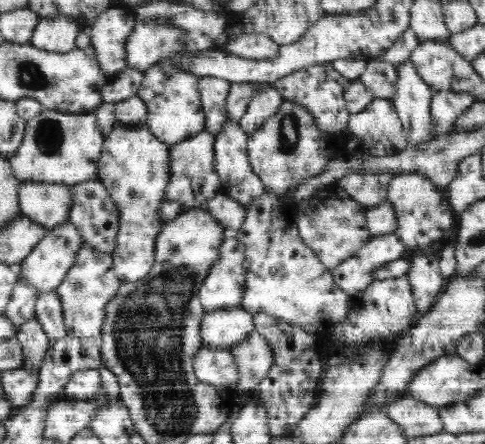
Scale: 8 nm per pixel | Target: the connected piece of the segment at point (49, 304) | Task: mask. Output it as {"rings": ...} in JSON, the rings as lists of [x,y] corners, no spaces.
{"rings":[[[50,290],[37,297],[35,316],[38,318],[38,322],[42,324],[51,344],[62,339],[62,337],[66,337],[62,300],[60,300],[58,290]]]}

